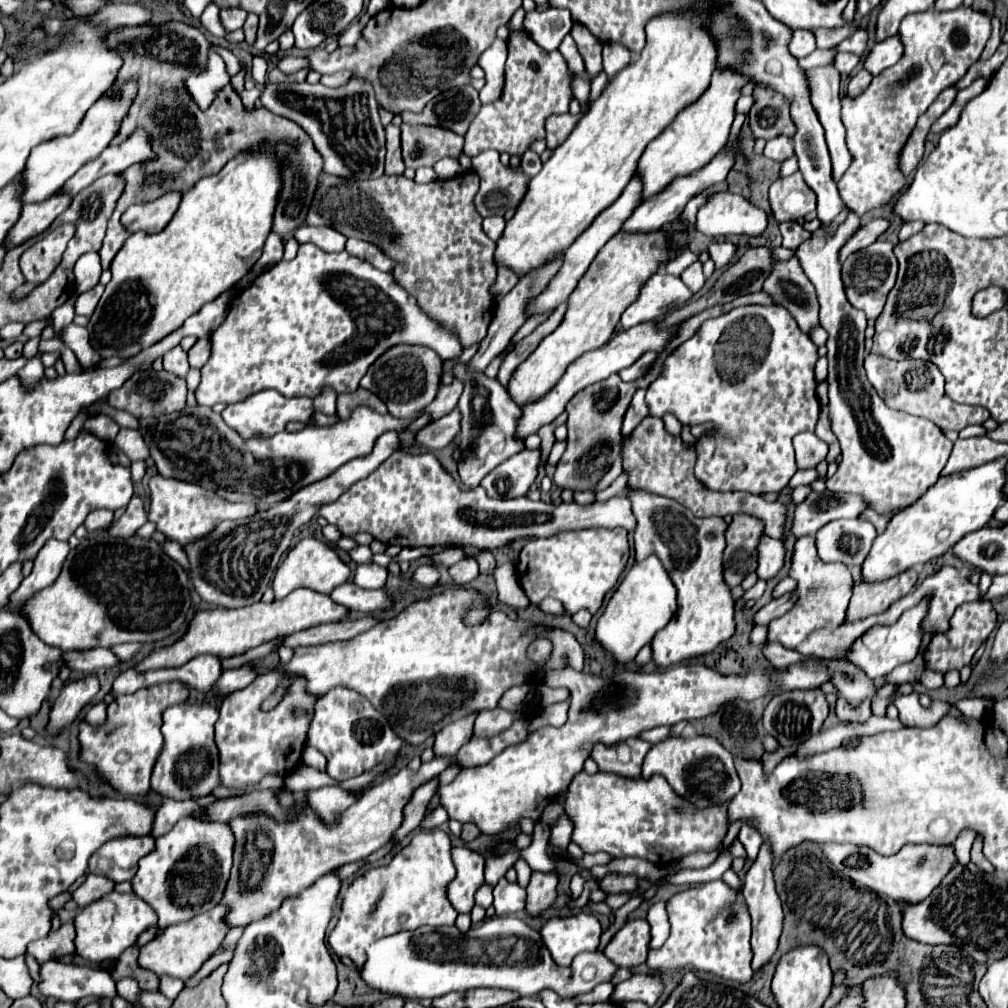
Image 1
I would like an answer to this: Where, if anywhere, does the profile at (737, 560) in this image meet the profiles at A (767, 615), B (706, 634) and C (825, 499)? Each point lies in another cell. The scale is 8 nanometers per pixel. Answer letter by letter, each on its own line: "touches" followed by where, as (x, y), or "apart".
A: apart
B: touches (722, 557)
C: apart

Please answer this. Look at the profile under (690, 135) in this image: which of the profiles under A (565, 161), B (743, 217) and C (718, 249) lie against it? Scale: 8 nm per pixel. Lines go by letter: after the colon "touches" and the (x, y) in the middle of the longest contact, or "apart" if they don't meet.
A: touches (672, 122)
B: apart
C: apart

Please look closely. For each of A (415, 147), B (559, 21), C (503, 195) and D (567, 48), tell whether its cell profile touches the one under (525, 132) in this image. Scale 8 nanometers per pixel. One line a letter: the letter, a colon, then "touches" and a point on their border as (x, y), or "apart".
A: touches (463, 143)
B: touches (536, 42)
C: touches (486, 150)
D: touches (565, 61)

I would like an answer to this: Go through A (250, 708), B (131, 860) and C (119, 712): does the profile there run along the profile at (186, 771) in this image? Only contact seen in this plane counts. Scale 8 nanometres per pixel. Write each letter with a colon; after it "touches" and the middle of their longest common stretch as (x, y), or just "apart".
A: touches (216, 746)
B: apart
C: touches (163, 739)

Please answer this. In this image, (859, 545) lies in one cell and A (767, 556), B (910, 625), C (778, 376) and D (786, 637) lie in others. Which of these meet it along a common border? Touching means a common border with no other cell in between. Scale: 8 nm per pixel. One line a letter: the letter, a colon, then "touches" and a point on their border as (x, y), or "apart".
A: apart
B: apart
C: apart
D: touches (817, 551)

